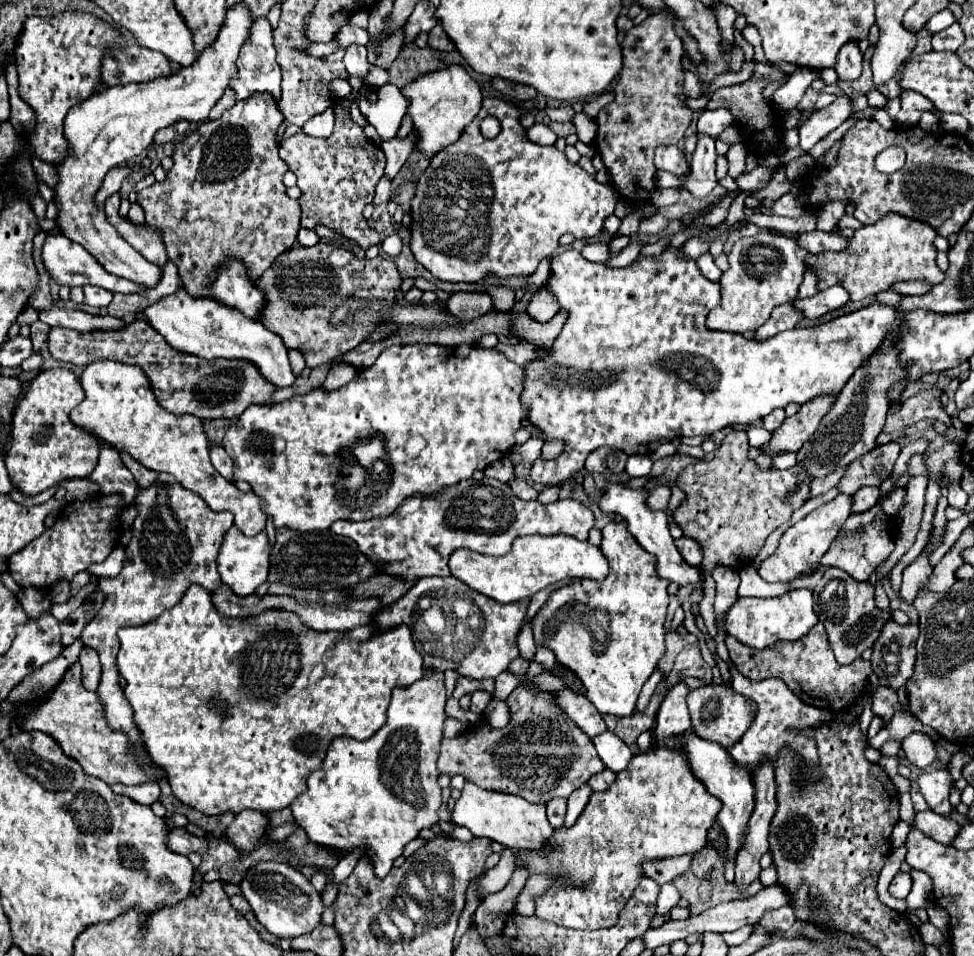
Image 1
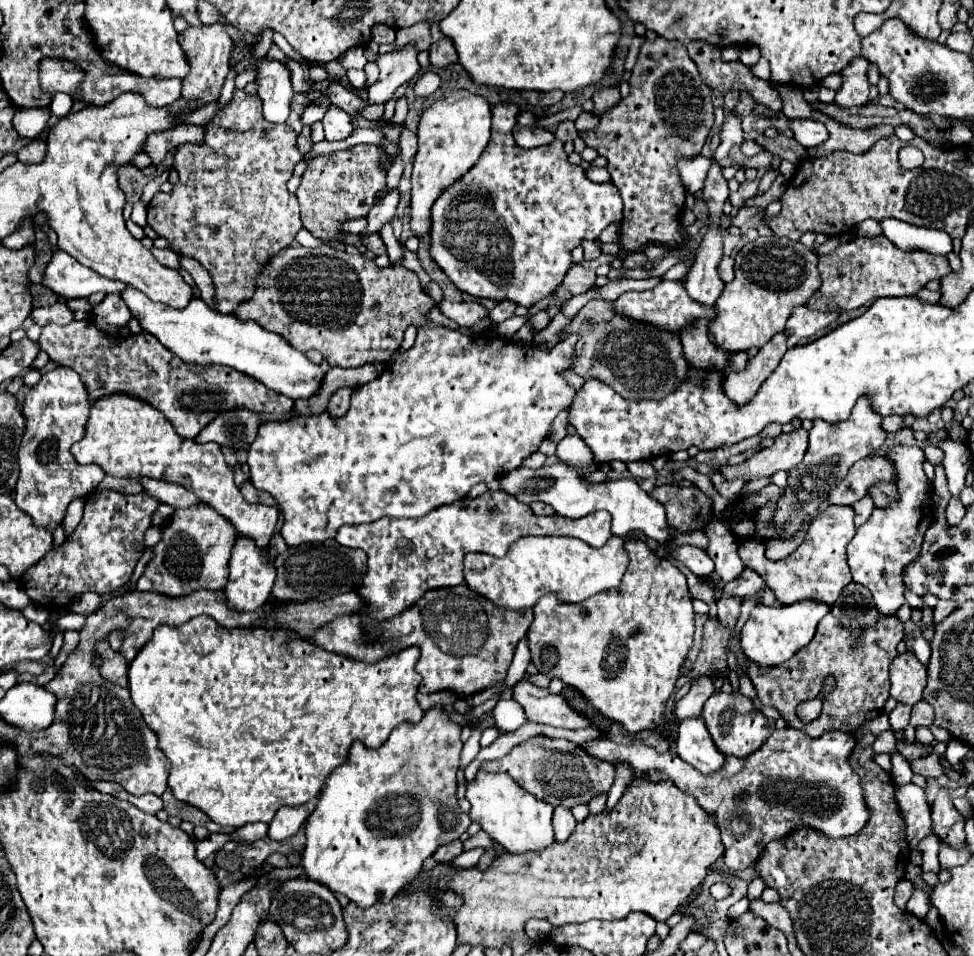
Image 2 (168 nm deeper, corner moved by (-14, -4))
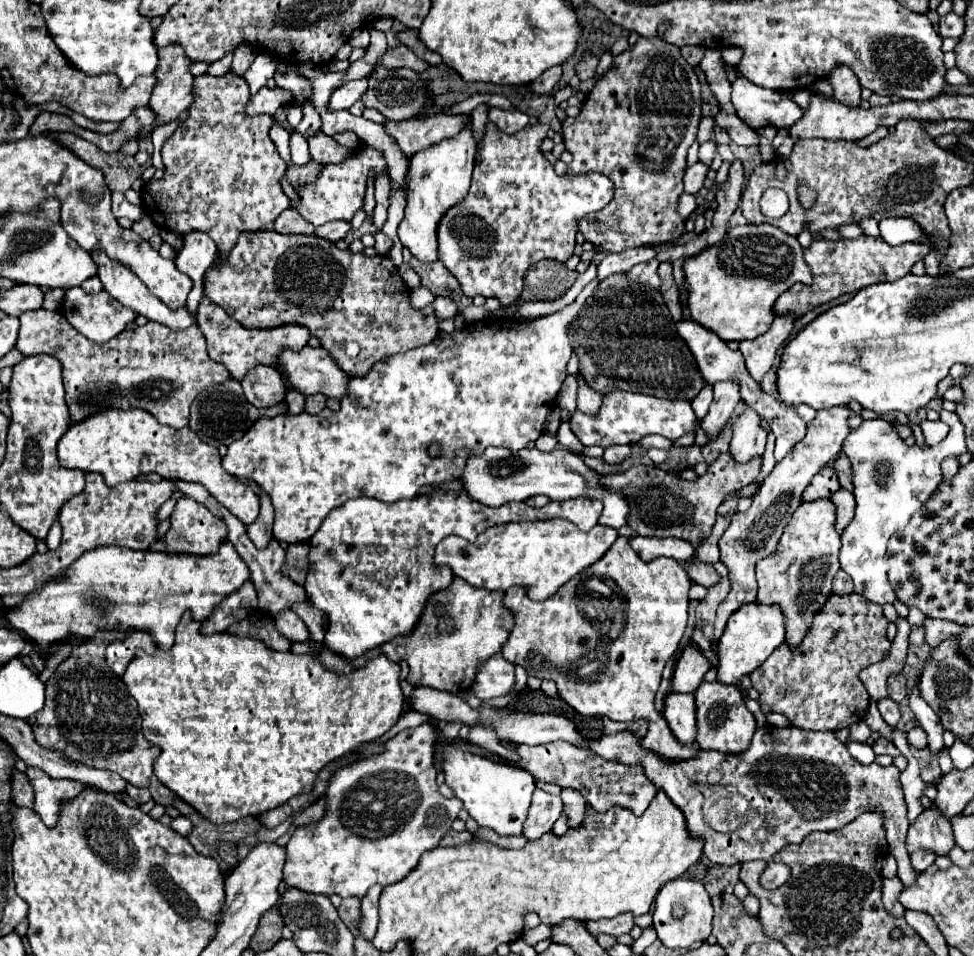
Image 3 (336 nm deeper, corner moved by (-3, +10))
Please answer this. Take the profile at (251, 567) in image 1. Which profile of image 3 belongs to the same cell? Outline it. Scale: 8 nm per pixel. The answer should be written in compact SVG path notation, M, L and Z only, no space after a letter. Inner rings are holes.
M224 541L212 557L168 557L168 553L160 551L134 551L106 545L100 549L92 549L92 553L80 557L80 561L76 561L76 565L68 569L68 577L54 581L52 585L44 585L44 589L38 589L18 607L10 609L8 621L14 629L20 629L26 637L36 641L44 653L48 653L48 645L54 641L64 641L68 635L88 639L98 629L146 631L154 637L156 645L168 647L174 641L174 629L184 611L192 611L194 621L204 621L204 617L210 617L214 609L230 593L238 591L246 581L250 581L248 565L240 559L230 541Z

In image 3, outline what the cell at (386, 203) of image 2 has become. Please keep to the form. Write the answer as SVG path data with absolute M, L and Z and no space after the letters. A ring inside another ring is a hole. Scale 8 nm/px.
M330 221L330 223L324 223L324 225L316 227L314 233L318 237L324 237L324 239L336 243L338 239L344 239L346 237L346 233L350 231L350 227L352 227L350 221Z

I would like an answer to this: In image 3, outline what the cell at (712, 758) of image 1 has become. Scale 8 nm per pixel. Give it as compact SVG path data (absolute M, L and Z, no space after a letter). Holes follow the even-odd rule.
M670 693L666 697L664 717L682 745L692 745L696 741L696 705L694 695Z

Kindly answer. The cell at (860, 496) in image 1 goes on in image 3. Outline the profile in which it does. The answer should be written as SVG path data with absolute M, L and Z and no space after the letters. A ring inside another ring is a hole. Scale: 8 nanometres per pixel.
M840 489L840 493L832 495L832 501L836 503L836 527L838 531L842 531L854 517L854 507L856 507L856 499L852 491Z

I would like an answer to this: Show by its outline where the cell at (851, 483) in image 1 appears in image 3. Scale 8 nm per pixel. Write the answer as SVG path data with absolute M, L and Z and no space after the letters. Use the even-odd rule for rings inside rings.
M826 465L816 473L816 477L810 481L808 489L804 491L804 501L814 501L818 497L832 497L840 489L838 475L832 465Z

